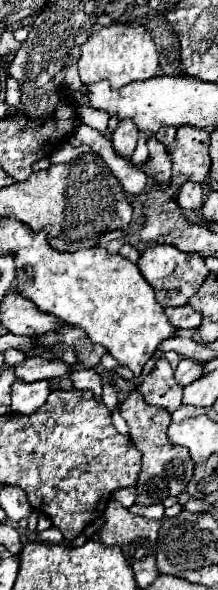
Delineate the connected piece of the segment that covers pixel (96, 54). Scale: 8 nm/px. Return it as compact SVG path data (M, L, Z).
M114 23L110 27L102 27L80 49L82 57L78 61L78 71L82 85L92 85L108 79L112 83L112 89L120 89L132 81L154 77L158 69L158 51L152 37L144 27L134 23Z

